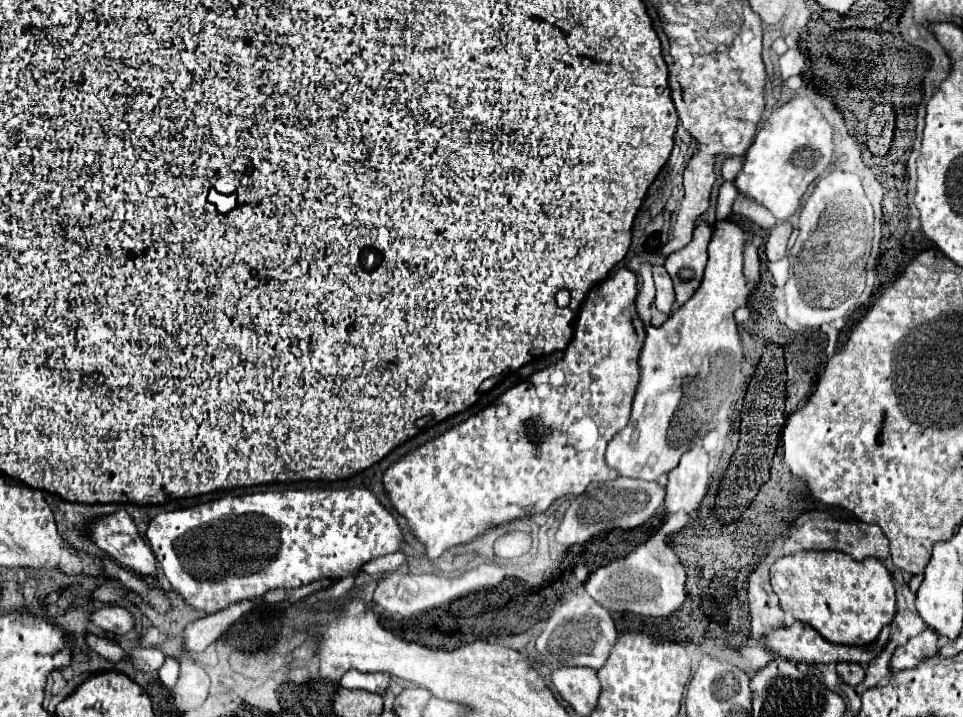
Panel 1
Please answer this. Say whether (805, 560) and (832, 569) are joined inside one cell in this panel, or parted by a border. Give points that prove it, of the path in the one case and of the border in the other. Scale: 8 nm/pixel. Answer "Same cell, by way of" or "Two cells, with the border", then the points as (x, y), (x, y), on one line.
Same cell, by way of (819, 575)

